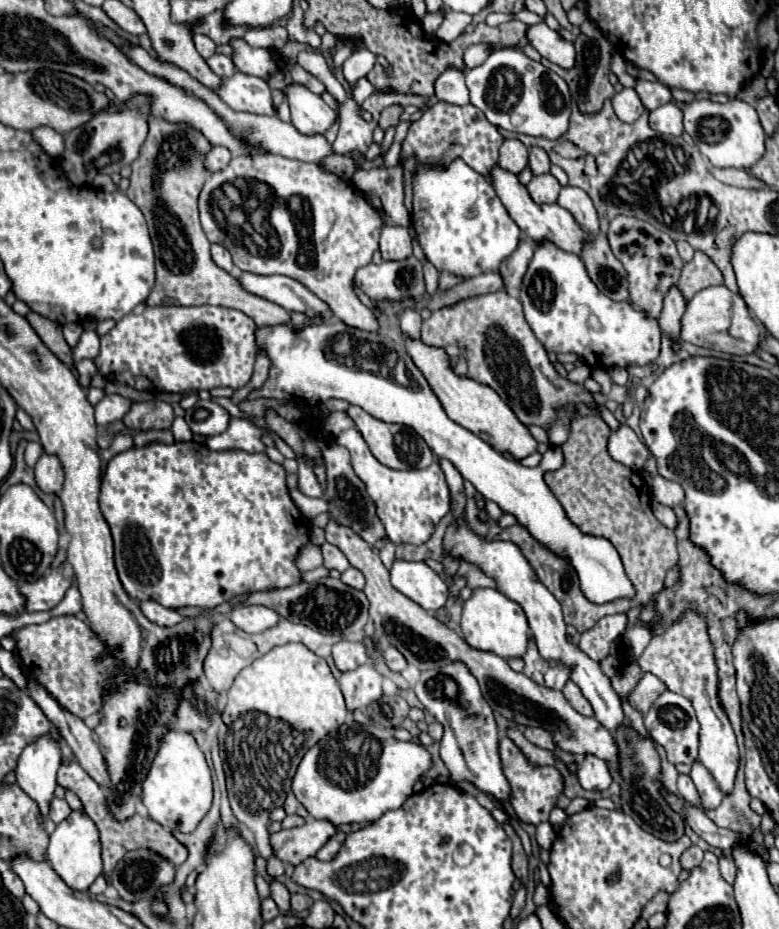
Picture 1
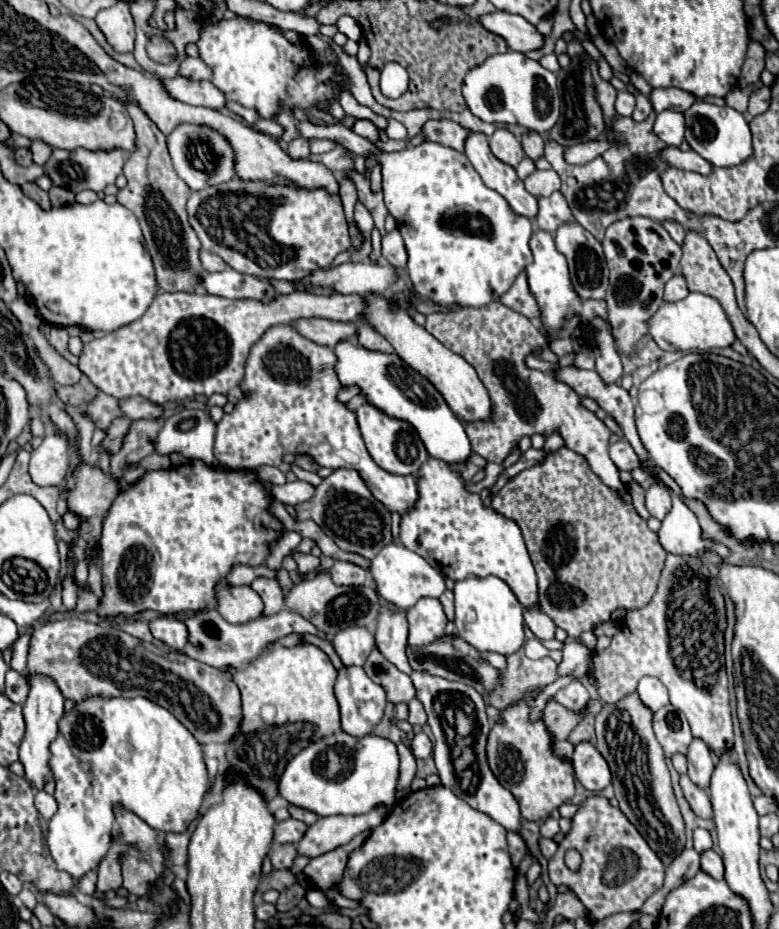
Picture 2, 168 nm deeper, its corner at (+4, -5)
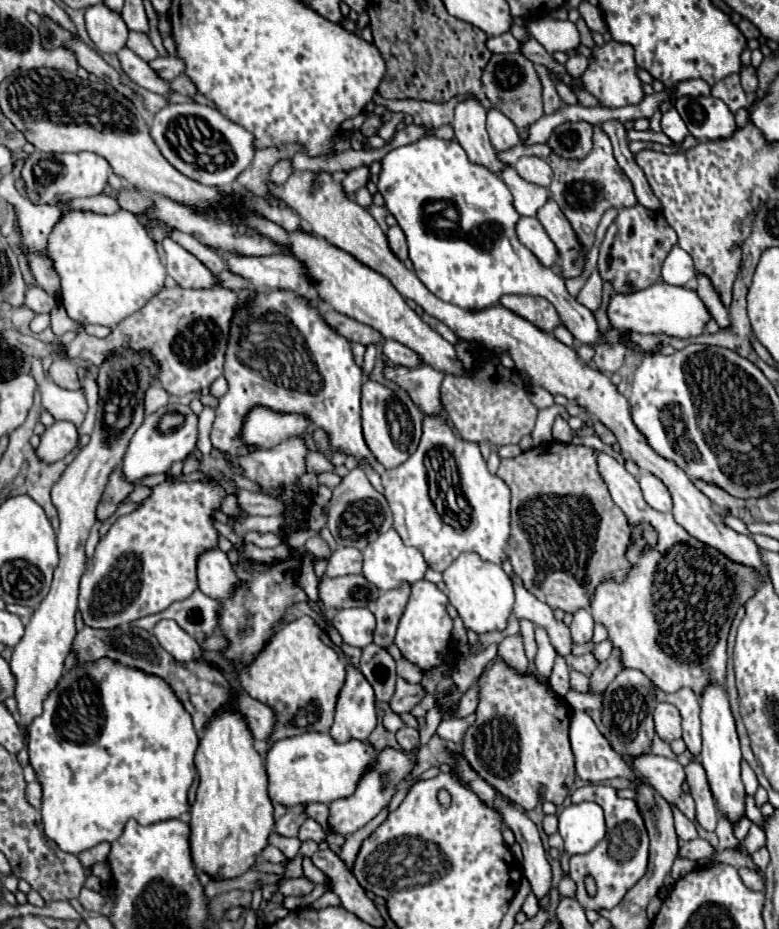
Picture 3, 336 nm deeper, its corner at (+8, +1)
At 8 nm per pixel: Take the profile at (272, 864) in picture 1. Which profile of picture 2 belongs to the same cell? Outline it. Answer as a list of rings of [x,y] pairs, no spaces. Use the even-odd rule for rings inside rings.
[[[284,843],[276,851],[270,853],[274,869],[290,869],[294,859],[296,859],[296,845],[294,843]]]

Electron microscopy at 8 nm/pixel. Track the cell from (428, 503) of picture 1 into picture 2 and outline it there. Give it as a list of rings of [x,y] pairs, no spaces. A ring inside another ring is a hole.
[[[292,325],[270,327],[252,345],[246,359],[246,373],[238,385],[242,397],[234,411],[216,425],[216,459],[230,469],[252,471],[260,465],[278,467],[286,453],[306,453],[322,467],[356,469],[372,495],[402,515],[408,501],[416,497],[416,481],[412,475],[392,475],[374,463],[360,435],[356,413],[338,401],[342,383],[334,369],[336,361],[330,347],[306,339]]]

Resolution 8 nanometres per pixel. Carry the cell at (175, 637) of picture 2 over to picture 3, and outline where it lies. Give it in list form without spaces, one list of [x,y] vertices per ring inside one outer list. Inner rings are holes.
[[[162,619],[156,623],[152,629],[152,635],[158,639],[158,643],[176,659],[176,661],[190,661],[190,659],[200,659],[202,649],[190,637],[176,621],[172,619]]]

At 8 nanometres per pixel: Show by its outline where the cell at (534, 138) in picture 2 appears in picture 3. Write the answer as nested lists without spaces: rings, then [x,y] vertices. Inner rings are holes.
[[[492,55],[490,63],[486,65],[482,73],[482,85],[486,89],[488,99],[518,127],[518,131],[526,131],[530,125],[534,125],[544,113],[542,113],[542,85],[536,75],[536,69],[532,61],[528,61],[524,55]]]

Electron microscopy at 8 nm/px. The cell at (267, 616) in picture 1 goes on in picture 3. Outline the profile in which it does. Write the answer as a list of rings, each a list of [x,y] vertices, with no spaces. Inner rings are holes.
[[[214,549],[206,551],[198,559],[198,587],[204,595],[222,603],[224,599],[230,599],[242,585],[244,579],[238,577],[226,553]]]

